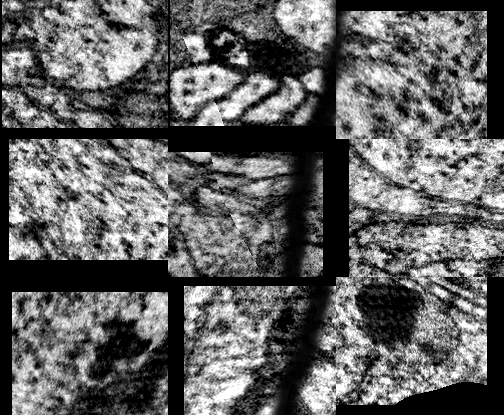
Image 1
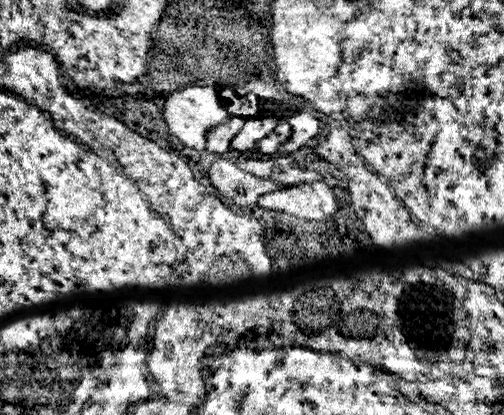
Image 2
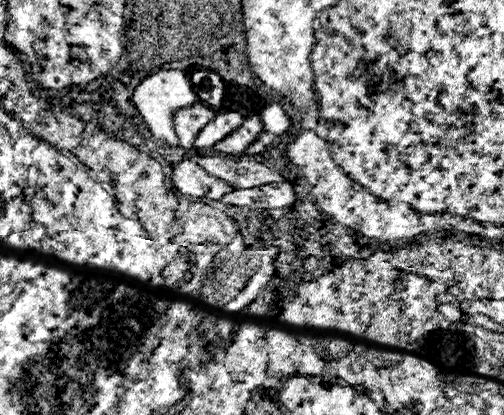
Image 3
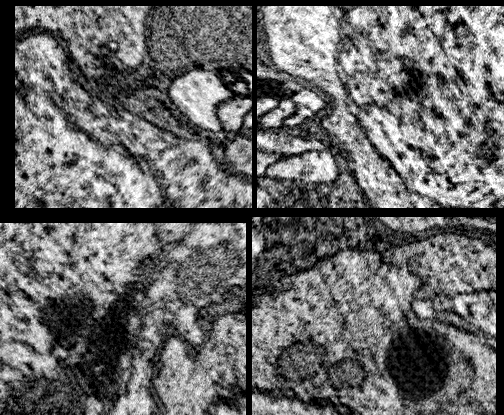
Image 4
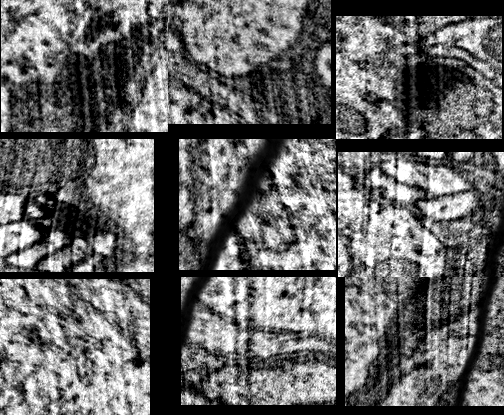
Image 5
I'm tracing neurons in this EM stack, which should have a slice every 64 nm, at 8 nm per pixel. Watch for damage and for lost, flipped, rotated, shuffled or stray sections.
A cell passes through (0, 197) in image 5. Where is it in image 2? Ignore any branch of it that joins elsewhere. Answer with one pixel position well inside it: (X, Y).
(190, 113)

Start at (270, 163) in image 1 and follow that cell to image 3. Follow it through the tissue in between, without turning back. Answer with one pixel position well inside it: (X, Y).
(240, 173)

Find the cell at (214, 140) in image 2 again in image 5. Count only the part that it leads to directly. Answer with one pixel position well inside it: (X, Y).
(5, 239)

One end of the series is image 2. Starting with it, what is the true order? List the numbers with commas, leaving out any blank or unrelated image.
2, 4, 3, 1, 5

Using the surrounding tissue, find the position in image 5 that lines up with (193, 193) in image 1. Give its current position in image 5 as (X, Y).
(369, 176)

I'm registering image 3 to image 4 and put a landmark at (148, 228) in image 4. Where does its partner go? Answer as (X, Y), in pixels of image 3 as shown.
(135, 225)

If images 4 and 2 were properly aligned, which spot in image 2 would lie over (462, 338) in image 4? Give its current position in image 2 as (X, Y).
(468, 289)

